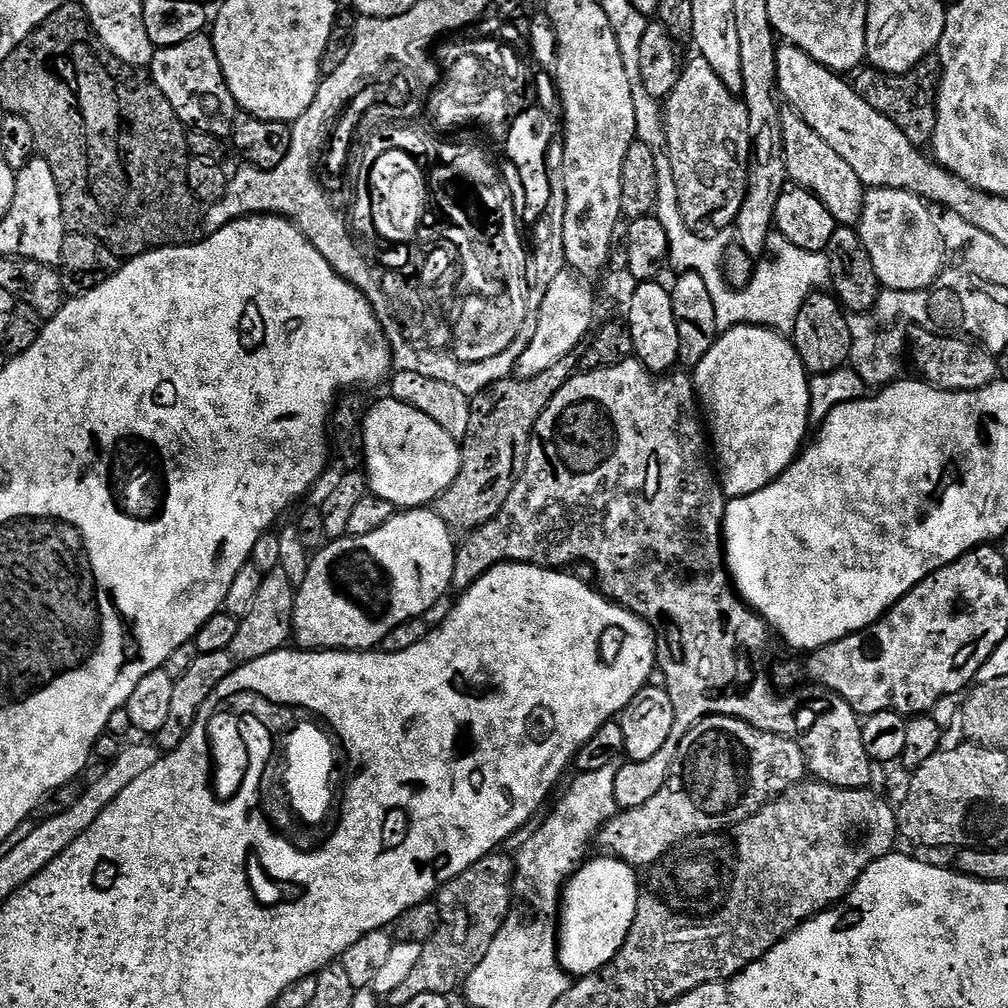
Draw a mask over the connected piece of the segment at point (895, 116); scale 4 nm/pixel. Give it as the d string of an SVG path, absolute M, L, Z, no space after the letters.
M939 59L924 60L908 72L897 76L864 66L855 73L854 87L866 103L878 110L878 114L890 118L890 122L894 122L894 126L898 126L898 130L902 130L902 134L906 134L906 138L910 138L912 144L931 145L936 129L936 91L940 88Z

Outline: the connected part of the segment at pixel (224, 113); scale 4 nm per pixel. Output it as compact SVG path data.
M201 34L186 38L186 42L178 42L178 46L156 49L150 75L158 90L166 94L170 106L174 106L180 121L189 129L221 138L231 137L238 107L227 88L211 35Z

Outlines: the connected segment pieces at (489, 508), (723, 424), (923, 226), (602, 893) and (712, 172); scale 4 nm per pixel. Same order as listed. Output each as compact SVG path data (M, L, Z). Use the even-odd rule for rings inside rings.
M575 355L562 358L558 366L546 370L530 380L509 378L499 380L491 388L472 400L470 430L465 434L460 453L458 478L434 502L434 510L453 530L461 528L464 534L481 528L500 513L510 498L510 490L518 482L528 461L528 451L534 439L536 423L550 406L554 394L577 371Z
M739 324L736 328L727 329L714 342L710 354L698 362L694 369L694 387L710 429L715 455L716 452L720 455L718 468L728 500L737 500L770 486L770 482L778 479L796 461L809 439L809 379L810 373L804 369L802 358L791 339L758 324Z
M868 188L858 233L885 289L922 291L931 287L946 265L946 245L930 218L930 207L913 192Z
M600 854L597 857L577 867L562 893L558 951L560 967L572 978L601 972L618 950L622 950L626 934L630 934L630 926L634 926L638 898L642 895L642 888L636 881L637 869L615 856Z
M696 54L689 64L687 61L683 65L678 86L674 86L668 96L664 125L670 166L674 170L674 186L678 190L678 206L682 210L686 226L690 226L692 232L701 234L720 234L716 232L723 228L731 229L742 210L748 189L748 169L744 161L752 150L748 105L737 93L725 86L718 74L714 74L714 66L710 66L706 58Z

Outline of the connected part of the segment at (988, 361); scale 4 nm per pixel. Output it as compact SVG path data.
M923 330L917 331L911 337L910 364L911 367L912 364L916 367L915 375L919 379L934 388L940 388L943 392L982 390L986 386L997 383L1000 376L997 357L983 343L973 342L959 335L939 336Z

